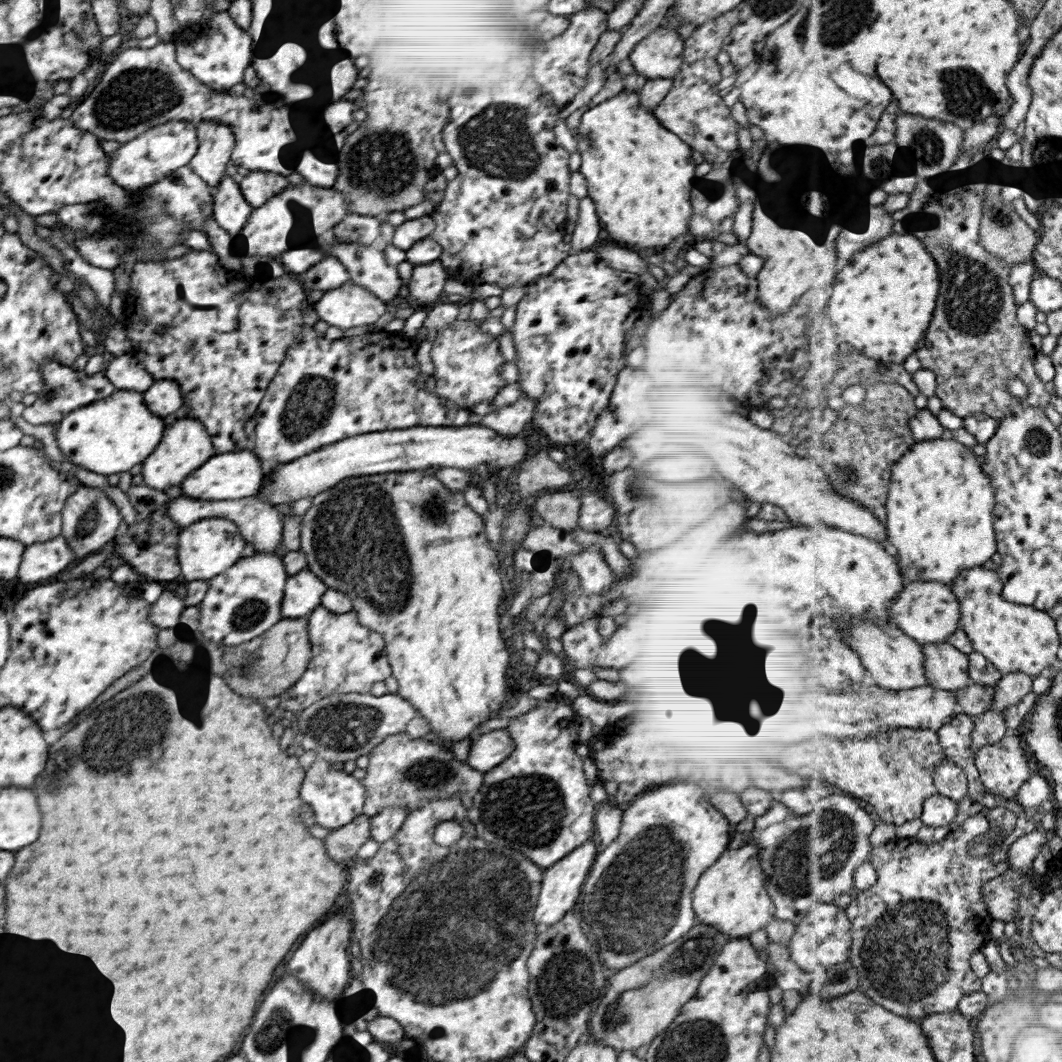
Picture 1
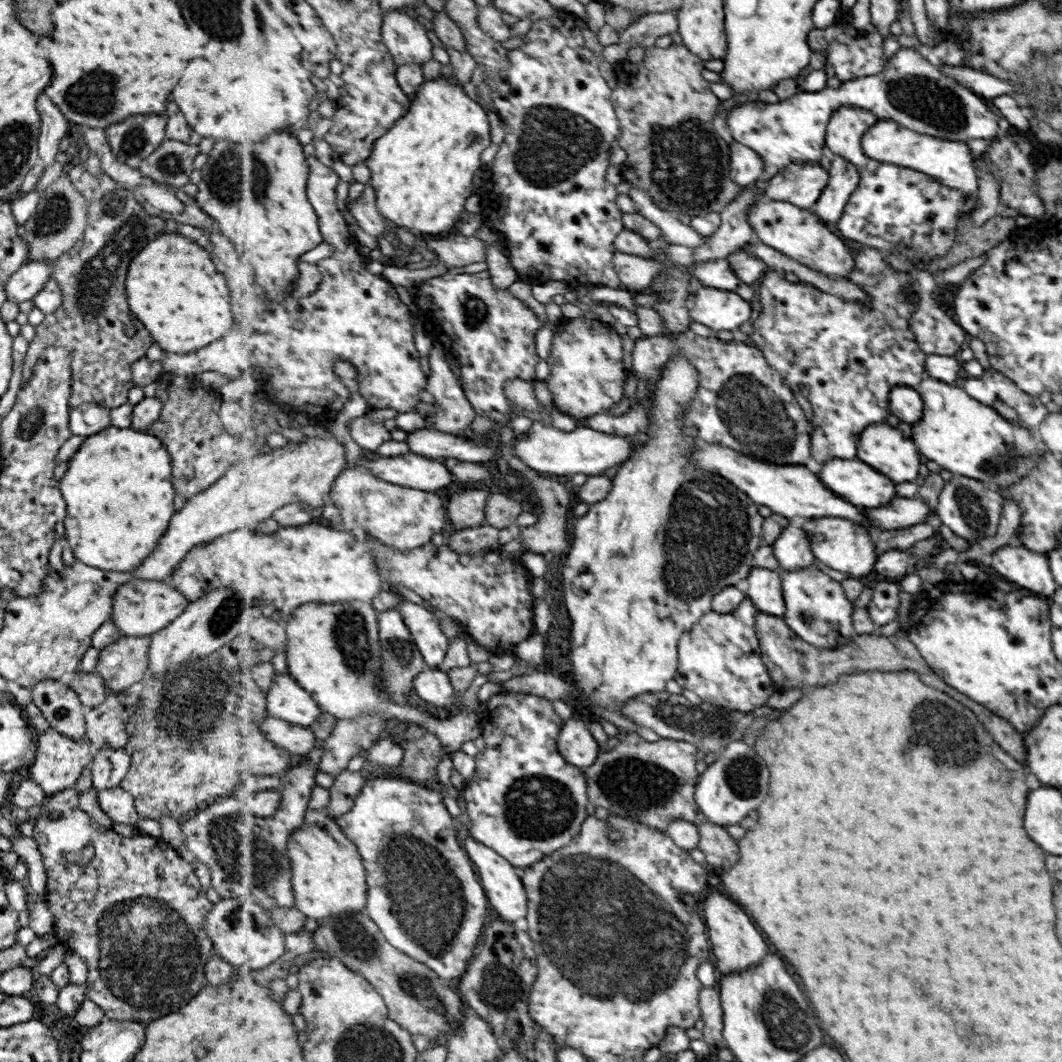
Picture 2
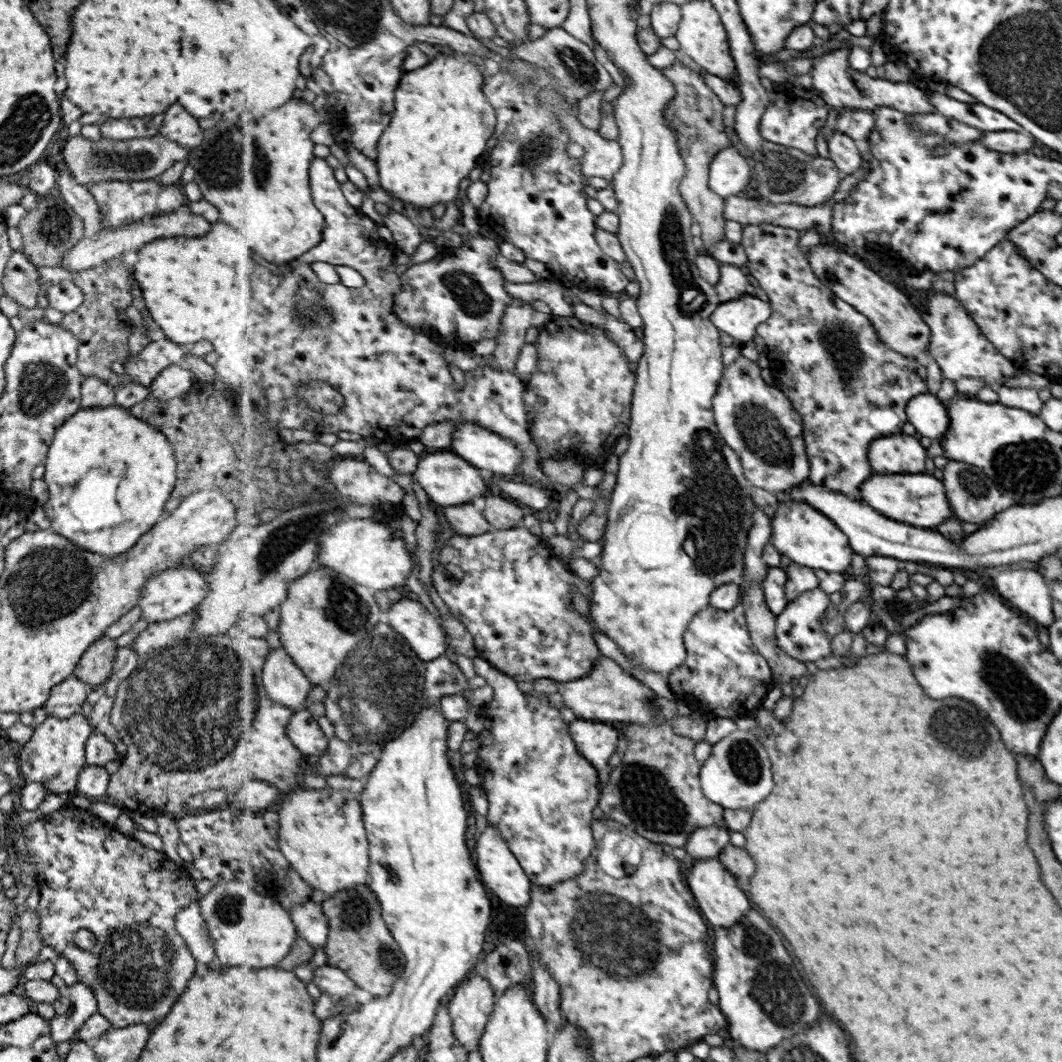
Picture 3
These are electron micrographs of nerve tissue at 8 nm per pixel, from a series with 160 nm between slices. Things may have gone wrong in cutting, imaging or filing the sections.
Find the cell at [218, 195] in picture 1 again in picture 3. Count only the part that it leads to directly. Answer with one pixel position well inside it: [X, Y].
[842, 147]

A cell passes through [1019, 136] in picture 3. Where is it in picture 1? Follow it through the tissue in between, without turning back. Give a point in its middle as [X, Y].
[138, 164]

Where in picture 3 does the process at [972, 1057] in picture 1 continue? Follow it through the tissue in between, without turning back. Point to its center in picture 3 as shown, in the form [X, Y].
[117, 1050]

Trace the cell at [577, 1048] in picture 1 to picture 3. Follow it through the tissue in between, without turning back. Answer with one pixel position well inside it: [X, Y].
[472, 1003]

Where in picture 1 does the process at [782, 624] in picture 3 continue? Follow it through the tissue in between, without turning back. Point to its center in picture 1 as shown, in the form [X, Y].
[243, 602]

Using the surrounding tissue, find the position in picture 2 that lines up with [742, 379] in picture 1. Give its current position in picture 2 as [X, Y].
[319, 379]

